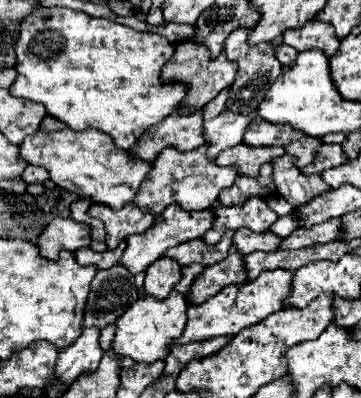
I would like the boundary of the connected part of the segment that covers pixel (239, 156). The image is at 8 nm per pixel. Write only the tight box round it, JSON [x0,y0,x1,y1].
[214,144,284,178]

